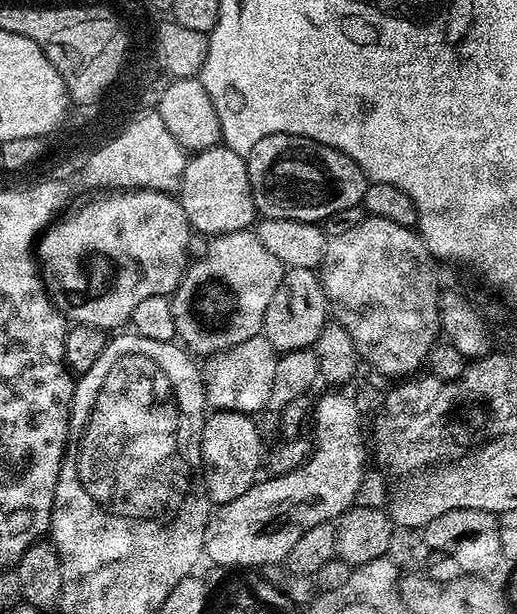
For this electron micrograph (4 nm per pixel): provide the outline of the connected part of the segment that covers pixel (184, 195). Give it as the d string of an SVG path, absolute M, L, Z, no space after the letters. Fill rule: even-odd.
M208 146L192 153L187 160L177 197L185 208L192 231L206 236L248 229L256 221L257 211L251 195L247 159L228 146Z

